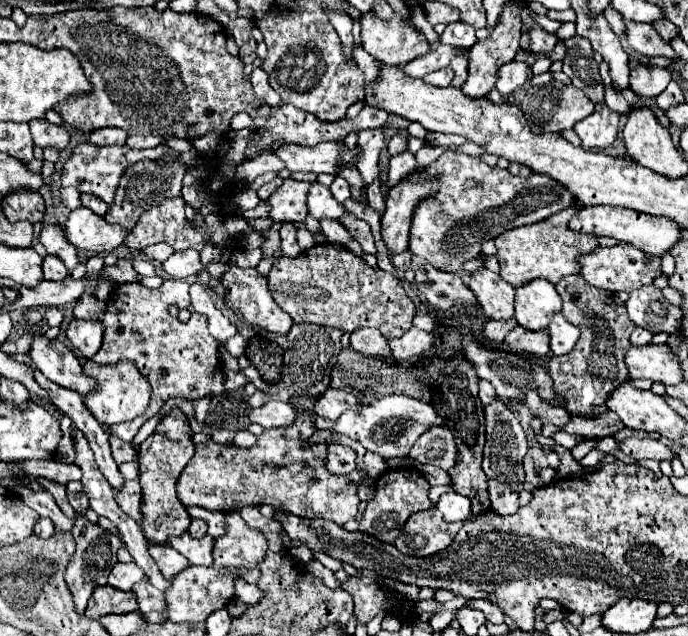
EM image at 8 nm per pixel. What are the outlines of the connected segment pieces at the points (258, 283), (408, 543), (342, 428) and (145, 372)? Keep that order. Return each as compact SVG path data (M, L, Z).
M229 266L229 272L223 274L223 278L221 278L221 284L225 286L223 300L227 302L229 310L233 310L233 314L239 320L245 320L249 326L259 326L267 332L279 332L279 334L289 332L289 328L293 324L291 316L275 304L275 300L269 294L269 288L267 288L267 278L259 276L255 268L243 270L243 268L237 268L237 266Z
M429 508L409 516L395 544L397 550L401 550L403 554L417 558L431 556L447 548L461 530L461 526L463 522L445 522L443 514L437 508Z
M385 396L375 406L361 406L361 412L345 412L335 422L335 432L359 440L369 452L377 452L387 460L395 456L407 456L415 440L433 426L447 426L433 404L409 396Z
M165 280L165 286L145 288L139 284L121 284L107 298L103 316L105 336L101 350L91 358L97 364L117 364L123 360L137 362L141 376L151 384L151 404L147 412L131 422L121 422L109 428L109 436L117 436L125 442L137 434L139 426L153 418L169 398L203 398L225 391L223 365L218 354L218 342L209 334L205 315L193 312L187 322L171 316L167 308L177 304L189 308L189 284L185 280Z

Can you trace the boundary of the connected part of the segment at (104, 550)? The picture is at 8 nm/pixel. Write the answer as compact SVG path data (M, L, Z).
M77 518L77 522L75 522L71 534L73 534L75 542L77 542L77 550L75 550L75 554L73 554L73 560L71 560L69 566L67 566L65 582L67 582L67 586L69 586L69 592L71 592L71 596L73 596L73 602L75 602L77 612L83 614L83 612L85 612L85 606L87 606L87 602L89 602L93 590L95 590L95 586L101 586L101 584L105 586L105 584L107 584L109 570L117 564L117 556L115 556L115 554L117 554L117 550L123 546L123 542L121 542L115 534L103 530L101 526L91 524L89 520L83 522L83 518Z

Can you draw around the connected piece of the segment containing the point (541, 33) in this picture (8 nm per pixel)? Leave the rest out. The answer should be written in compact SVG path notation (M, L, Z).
M535 26L529 32L529 40L531 40L531 52L533 54L549 54L557 44L557 38L553 34L545 32L541 26Z

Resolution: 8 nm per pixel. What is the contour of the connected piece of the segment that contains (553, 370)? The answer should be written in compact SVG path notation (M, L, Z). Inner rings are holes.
M571 274L565 276L557 282L557 292L563 300L563 314L565 318L575 324L581 330L581 336L575 344L575 348L565 354L565 356L551 356L549 364L547 364L547 372L553 380L553 390L557 390L557 398L565 398L565 410L573 412L573 416L583 416L583 418L597 418L599 414L593 414L593 408L597 406L605 406L609 392L615 390L619 384L629 380L629 370L625 366L625 350L629 350L629 334L635 328L635 324L629 320L627 310L623 306L623 302L619 300L617 294L609 292L609 290L601 290L595 286L589 286L589 282L585 282L585 278L581 274Z

